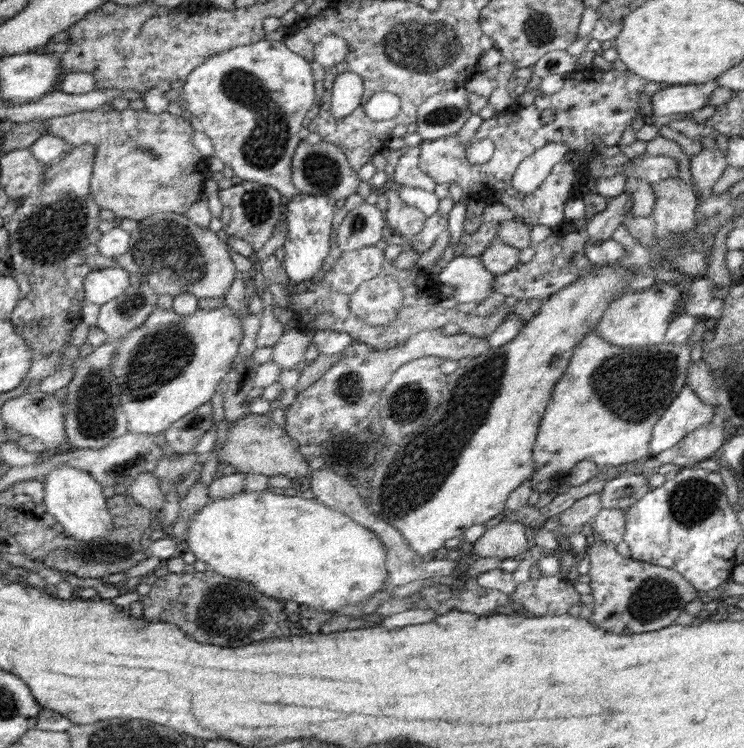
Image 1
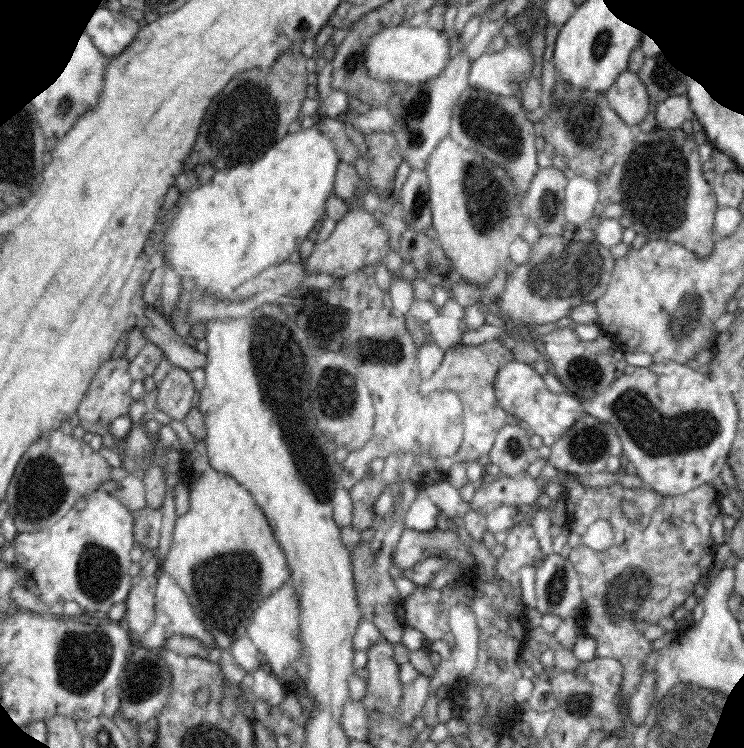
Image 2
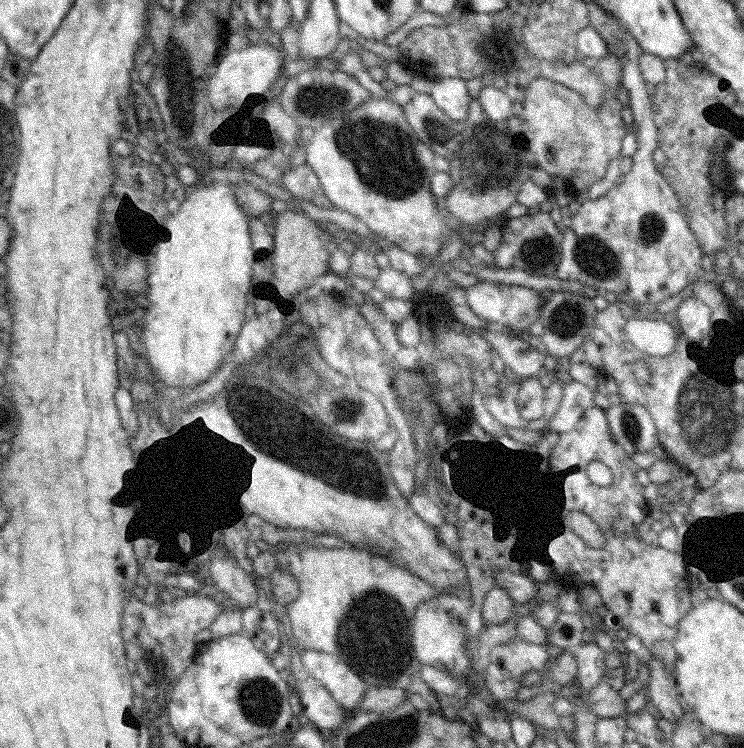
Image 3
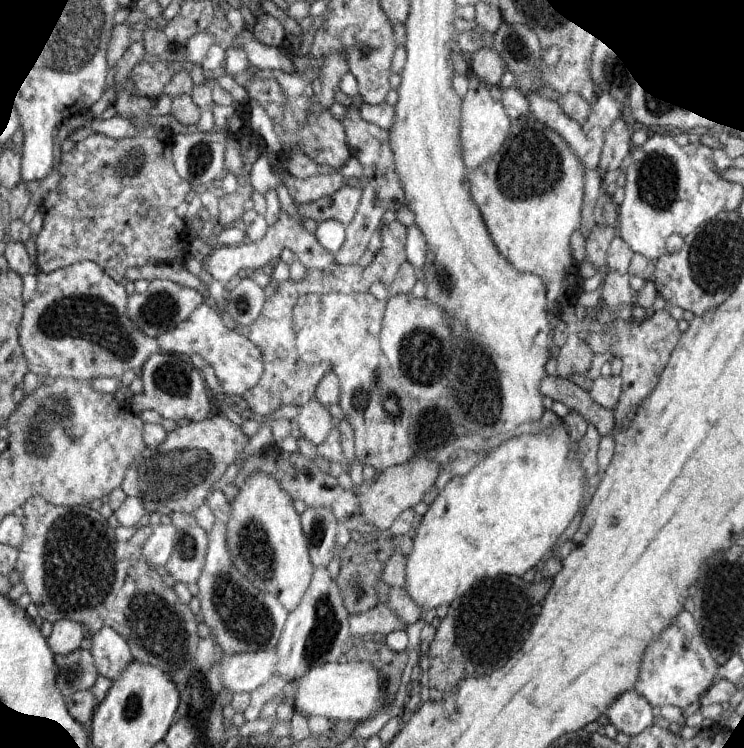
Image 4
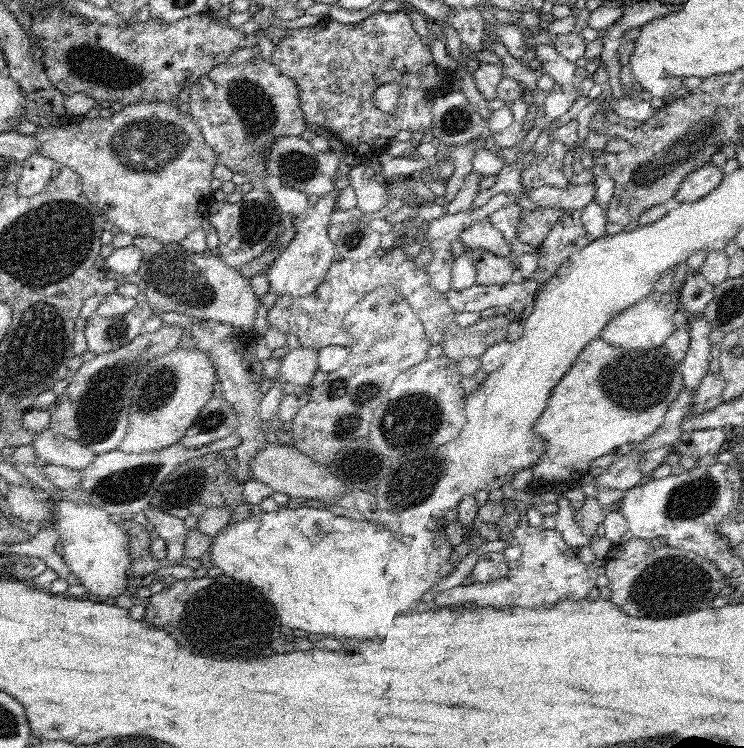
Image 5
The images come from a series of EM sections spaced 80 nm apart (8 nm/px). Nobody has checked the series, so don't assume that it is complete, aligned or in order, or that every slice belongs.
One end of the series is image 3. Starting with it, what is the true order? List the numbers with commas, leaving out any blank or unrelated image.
3, 1, 2, 4, 5

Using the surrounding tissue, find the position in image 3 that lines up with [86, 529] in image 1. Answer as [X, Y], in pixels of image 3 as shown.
[206, 94]

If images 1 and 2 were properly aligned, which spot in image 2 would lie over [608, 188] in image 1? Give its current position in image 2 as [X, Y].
[407, 676]

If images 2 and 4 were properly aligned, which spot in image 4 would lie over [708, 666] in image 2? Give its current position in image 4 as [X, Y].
[45, 86]

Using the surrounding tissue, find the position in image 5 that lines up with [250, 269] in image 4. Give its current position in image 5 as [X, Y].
[388, 226]

